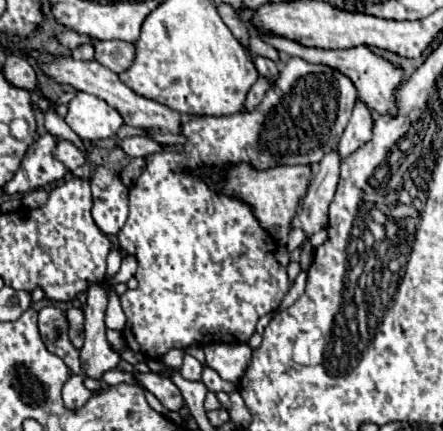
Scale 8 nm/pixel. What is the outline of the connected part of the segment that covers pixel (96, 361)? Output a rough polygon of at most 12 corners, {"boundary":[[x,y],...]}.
{"boundary":[[127,255],[120,270],[87,289],[81,369],[99,379],[121,355],[107,341],[109,291],[135,275]]}

